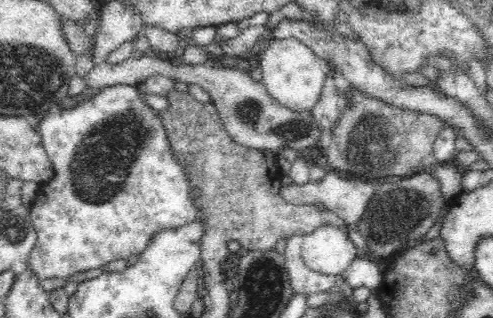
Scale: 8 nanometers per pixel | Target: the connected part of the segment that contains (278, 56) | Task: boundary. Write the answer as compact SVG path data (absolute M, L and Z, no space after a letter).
M271 39L262 51L261 67L263 67L262 82L269 95L285 109L293 112L307 112L317 103L322 95L327 68L318 55L297 39Z

